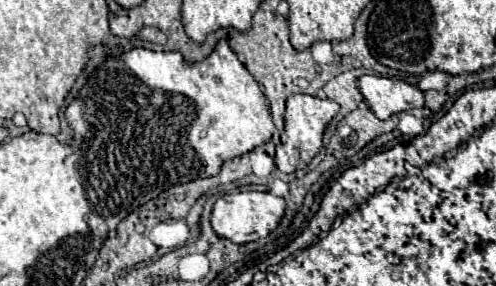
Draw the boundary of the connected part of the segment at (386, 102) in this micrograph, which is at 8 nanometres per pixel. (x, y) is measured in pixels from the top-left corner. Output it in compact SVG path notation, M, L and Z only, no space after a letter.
M364 75L360 79L360 91L378 119L390 119L396 113L424 107L424 93L402 79Z

